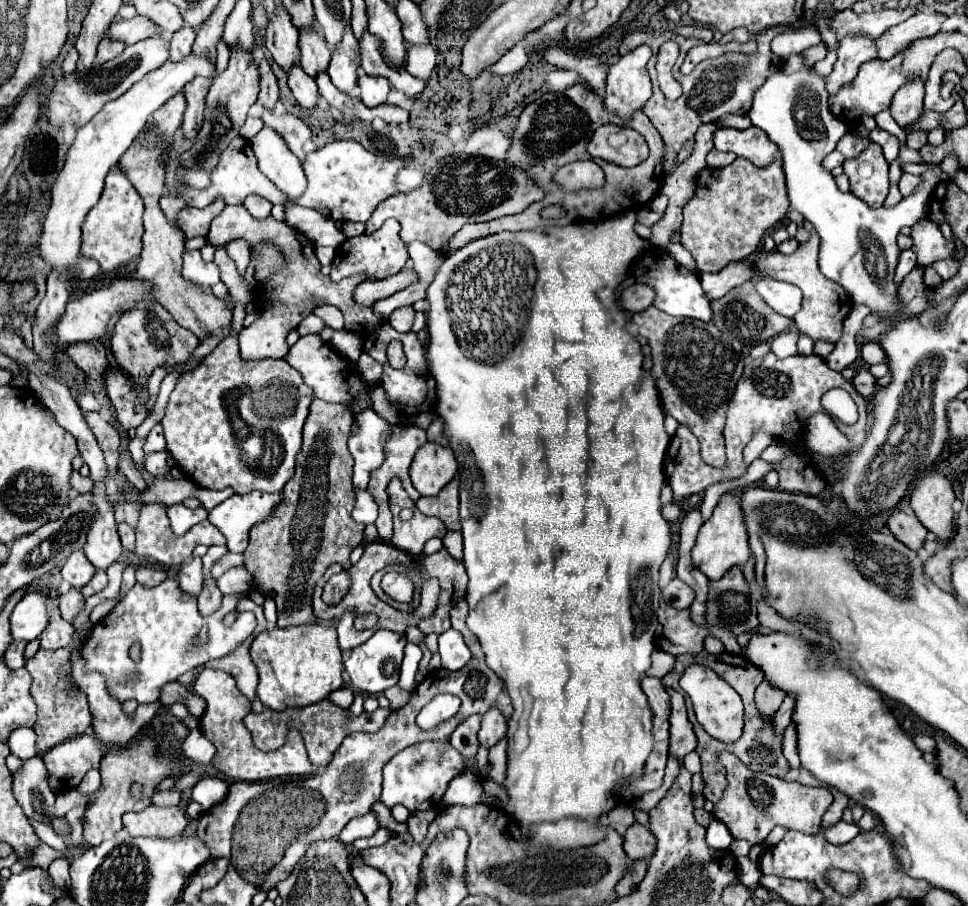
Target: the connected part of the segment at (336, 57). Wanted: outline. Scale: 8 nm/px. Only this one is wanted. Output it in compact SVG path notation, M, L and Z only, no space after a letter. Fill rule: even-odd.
M349 29L349 31L345 31L345 39L341 41L341 47L337 51L333 51L327 75L331 77L333 85L339 91L349 95L353 91L353 87L357 85L359 67L361 67L359 41L353 37L353 33Z

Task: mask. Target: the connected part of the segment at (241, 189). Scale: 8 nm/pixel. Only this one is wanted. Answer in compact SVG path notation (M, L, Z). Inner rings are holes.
M243 137L233 139L231 145L221 153L221 159L219 159L217 167L211 171L211 185L209 185L207 189L193 189L193 187L189 187L189 185L177 175L177 169L179 169L179 165L181 165L179 157L181 157L187 149L193 149L193 141L189 141L189 139L183 139L181 147L177 147L175 143L169 143L169 145L165 147L165 151L167 151L165 187L167 187L171 193L179 195L189 207L207 207L207 205L213 203L213 199L217 199L217 197L223 197L227 205L241 205L241 203L245 201L245 197L247 197L247 195L253 195L253 193L255 193L255 195L261 195L261 197L265 197L265 199L269 199L271 203L279 203L279 205L287 205L287 203L289 203L287 195L281 193L281 191L259 171L257 159L255 159L255 155L253 155L253 151L251 151L251 147L249 147L249 141L245 141Z

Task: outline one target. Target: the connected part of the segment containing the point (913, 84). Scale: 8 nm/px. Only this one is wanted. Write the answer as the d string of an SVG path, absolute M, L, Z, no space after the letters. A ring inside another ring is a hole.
M923 79L907 81L893 97L893 117L905 127L915 123L923 113Z

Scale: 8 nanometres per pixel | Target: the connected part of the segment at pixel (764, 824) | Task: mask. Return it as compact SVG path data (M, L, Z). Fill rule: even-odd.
M721 751L717 757L727 771L729 785L723 797L715 803L713 817L725 823L735 839L747 839L753 845L763 843L775 825L783 825L801 833L819 831L821 817L833 799L827 787L807 787L801 783L789 783L777 777L769 777L765 773L755 773L727 751Z

